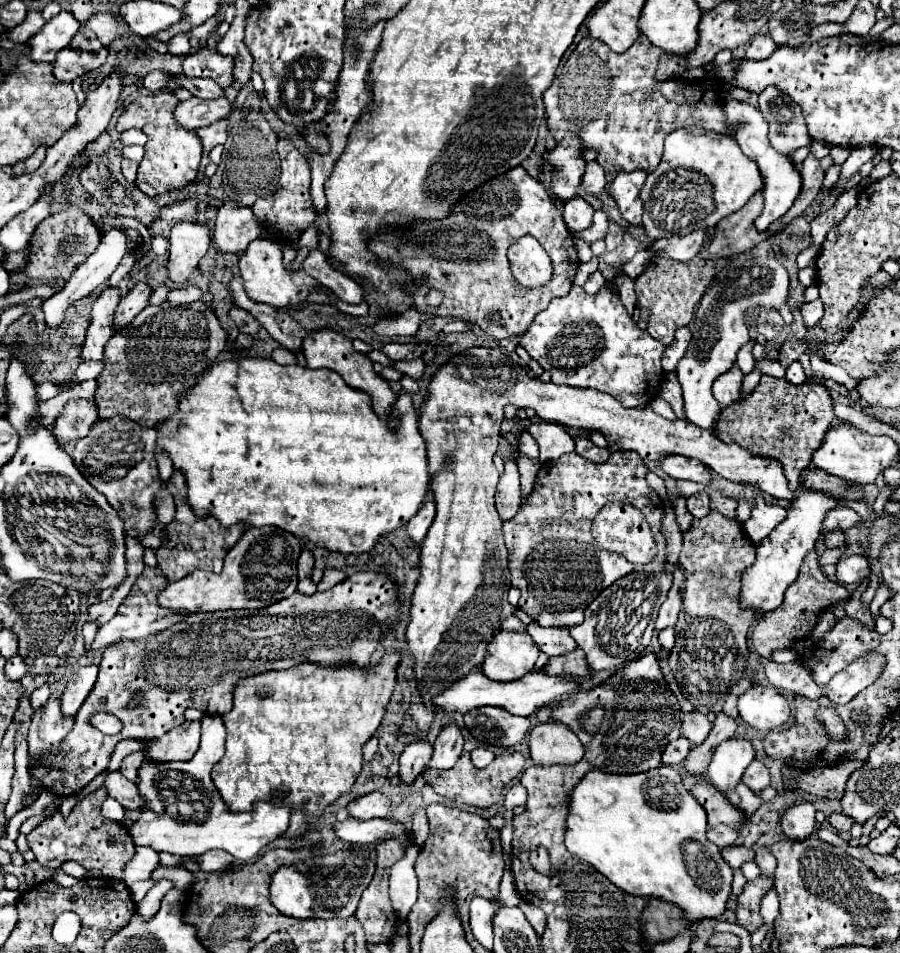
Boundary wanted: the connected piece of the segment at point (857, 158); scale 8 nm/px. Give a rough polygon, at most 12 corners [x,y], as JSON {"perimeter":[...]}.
{"perimeter":[[875,145],[855,147],[841,167],[847,181],[859,167],[877,153]]}

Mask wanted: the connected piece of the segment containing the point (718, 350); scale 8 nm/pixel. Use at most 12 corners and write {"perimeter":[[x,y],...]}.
{"perimeter":[[777,259],[709,285],[677,363],[687,421],[713,429],[711,387],[749,343],[745,311],[785,323],[789,273]]}

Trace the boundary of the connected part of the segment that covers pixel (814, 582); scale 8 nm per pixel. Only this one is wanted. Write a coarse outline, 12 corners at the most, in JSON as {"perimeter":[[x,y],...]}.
{"perimeter":[[811,551],[785,601],[753,629],[761,657],[807,637],[817,617],[847,601]]}

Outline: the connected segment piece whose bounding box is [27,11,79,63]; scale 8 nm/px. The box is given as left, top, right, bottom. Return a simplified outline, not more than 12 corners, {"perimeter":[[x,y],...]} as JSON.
{"perimeter":[[61,11],[27,41],[33,63],[53,63],[79,21]]}

